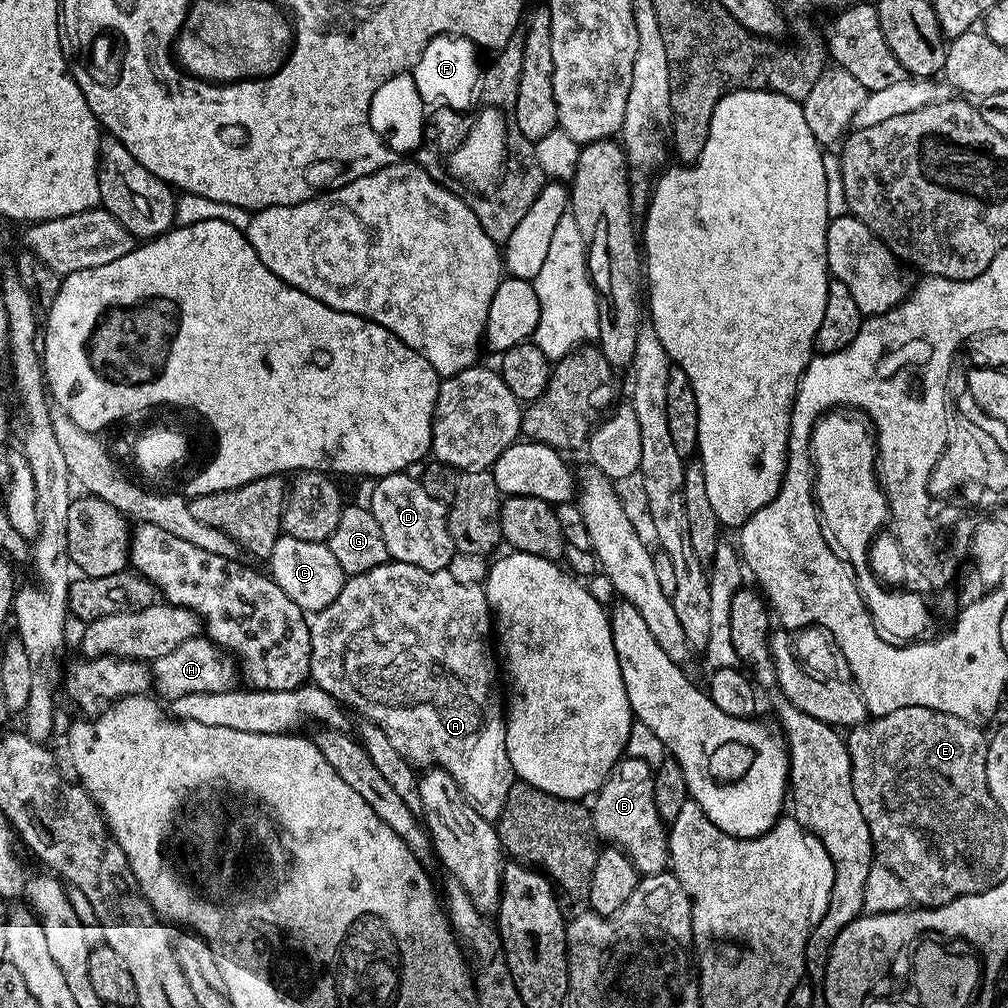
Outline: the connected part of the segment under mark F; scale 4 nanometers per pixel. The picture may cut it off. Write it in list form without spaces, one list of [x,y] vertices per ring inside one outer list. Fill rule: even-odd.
[[[436,36],[427,44],[419,62],[412,69],[418,94],[425,107],[446,105],[452,109],[467,111],[474,90],[480,84],[479,51],[472,40],[464,36]]]

